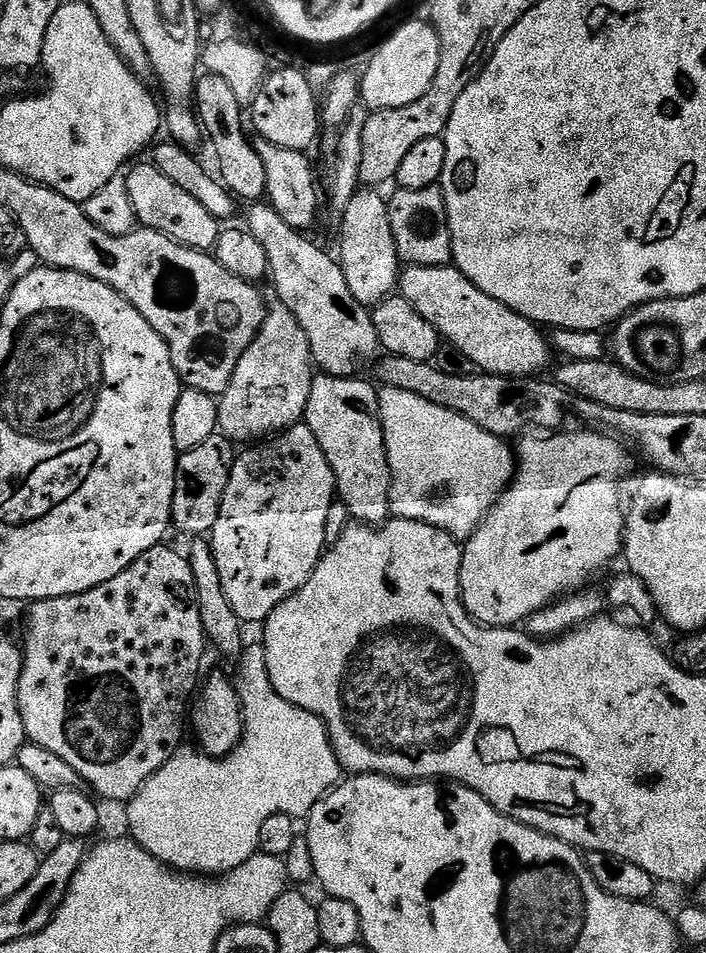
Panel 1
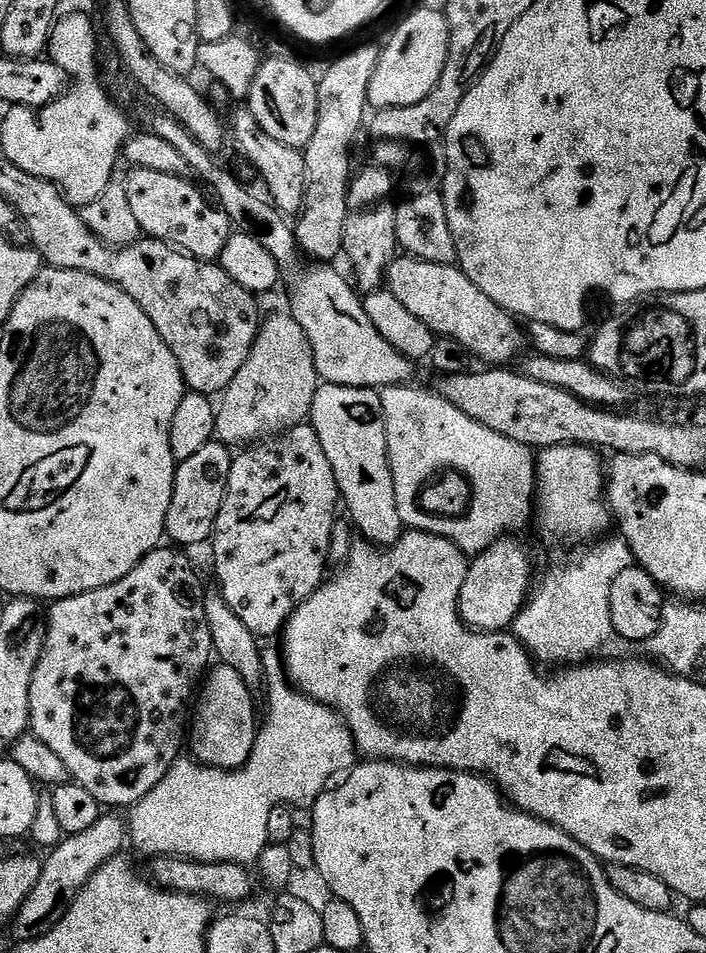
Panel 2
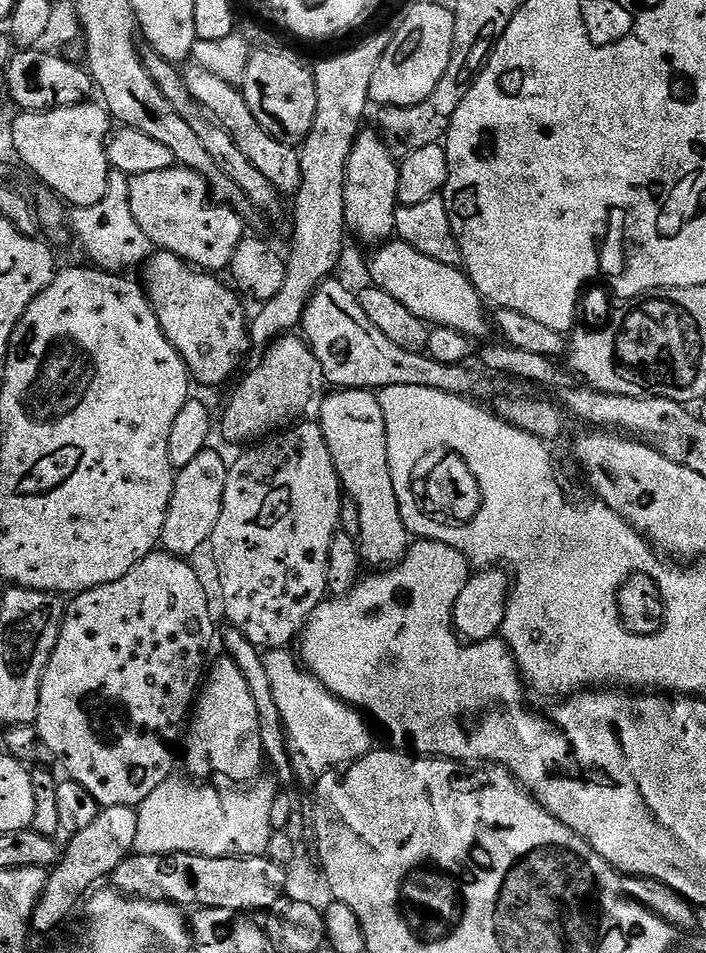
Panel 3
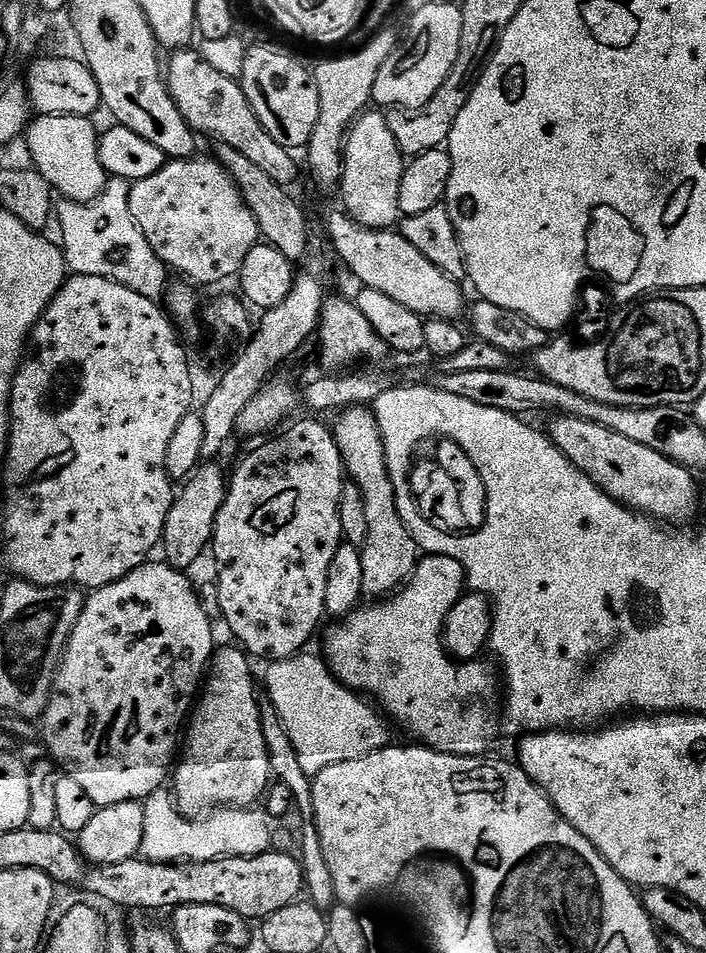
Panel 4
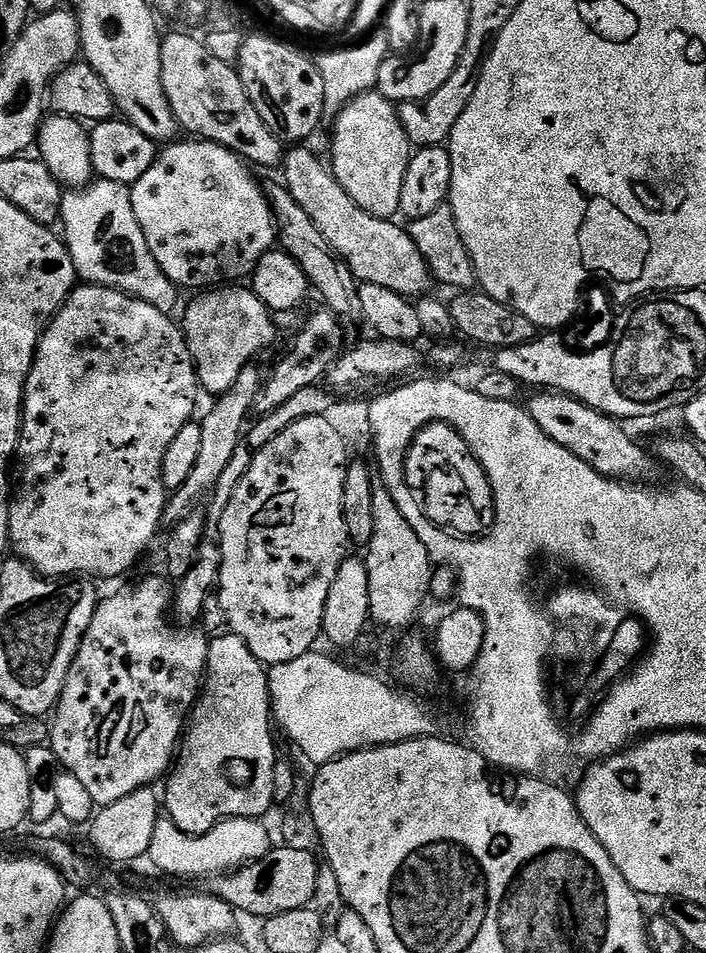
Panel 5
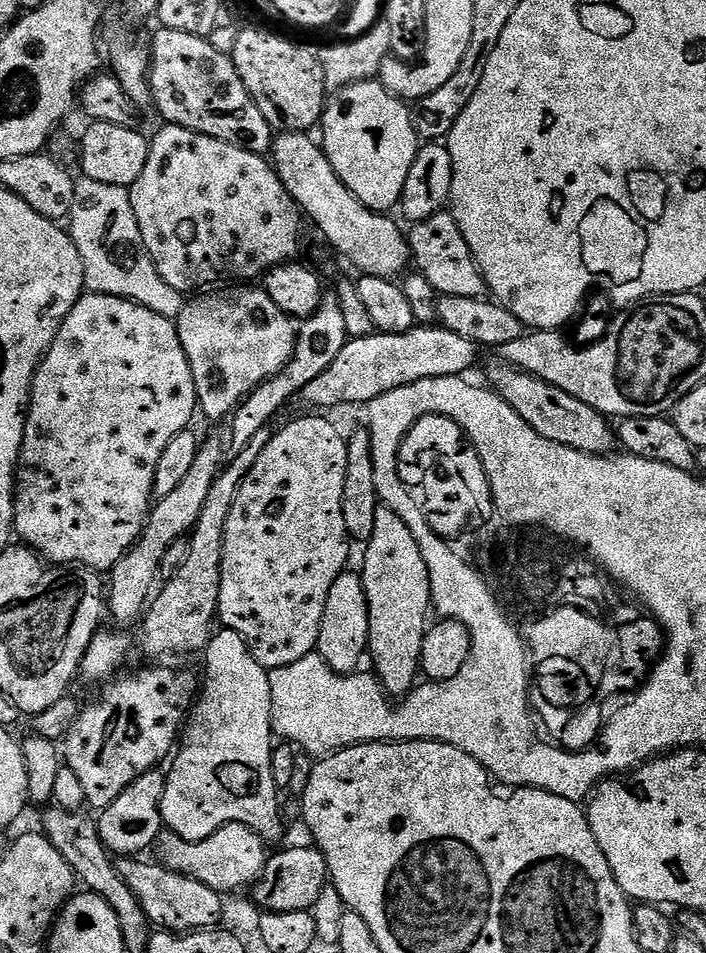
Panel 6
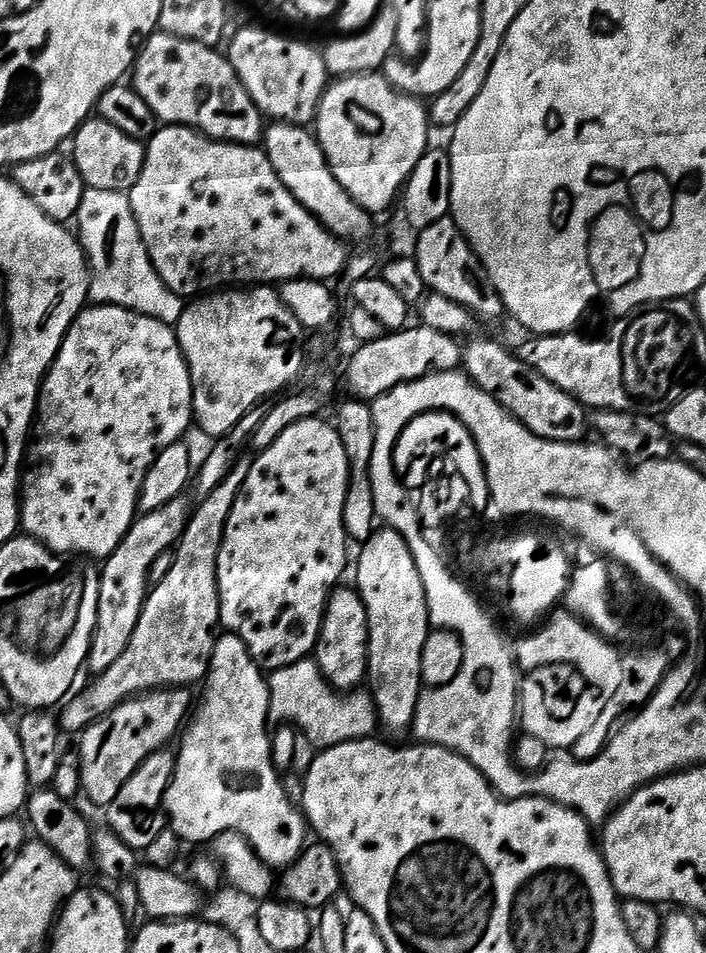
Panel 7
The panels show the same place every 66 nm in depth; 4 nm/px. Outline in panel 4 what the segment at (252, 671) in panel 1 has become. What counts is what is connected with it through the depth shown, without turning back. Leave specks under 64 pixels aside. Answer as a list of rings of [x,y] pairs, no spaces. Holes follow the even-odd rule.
[[[297,654],[287,656],[285,660],[271,661],[267,665],[266,696],[276,707],[278,718],[297,751],[302,770],[312,778],[326,766],[350,762],[379,748],[387,748],[390,740],[389,721],[361,693],[353,692],[336,679],[331,667],[321,657],[320,661],[318,657],[308,655]],[[167,791],[153,792],[143,801],[146,819],[142,829],[140,856],[163,864],[194,860],[221,860],[223,856],[257,856],[270,848],[270,817],[259,807],[224,806],[199,818],[178,814]]]

